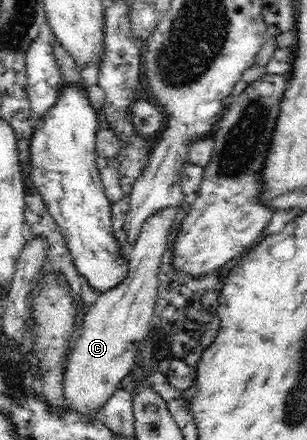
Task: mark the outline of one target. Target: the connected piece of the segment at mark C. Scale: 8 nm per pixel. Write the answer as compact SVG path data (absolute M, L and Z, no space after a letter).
M164 207L144 221L128 256L128 273L118 285L102 292L85 313L83 328L73 340L75 346L64 371L64 401L70 410L86 416L97 416L104 403L135 367L140 345L154 324L159 269L177 209Z

